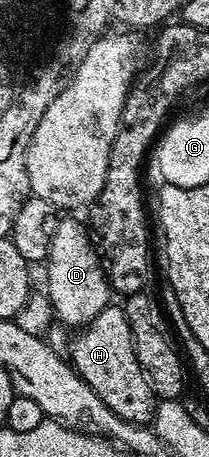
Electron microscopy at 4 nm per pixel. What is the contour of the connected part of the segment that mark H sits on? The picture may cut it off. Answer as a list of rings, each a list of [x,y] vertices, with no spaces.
[[[110,304],[99,313],[93,321],[78,331],[75,343],[71,346],[70,365],[101,396],[101,400],[121,420],[137,422],[140,424],[150,423],[155,414],[157,399],[151,381],[141,368],[141,364],[135,355],[135,345],[131,339],[131,329],[127,323],[127,317],[122,305]]]

